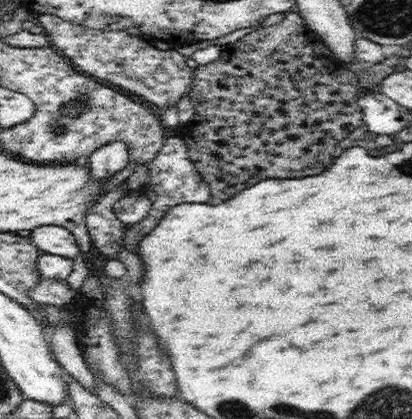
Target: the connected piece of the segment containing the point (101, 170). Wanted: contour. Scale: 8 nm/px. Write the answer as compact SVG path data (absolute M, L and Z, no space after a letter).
M122 140L102 145L89 155L91 180L101 182L104 178L112 177L129 164L131 151Z

